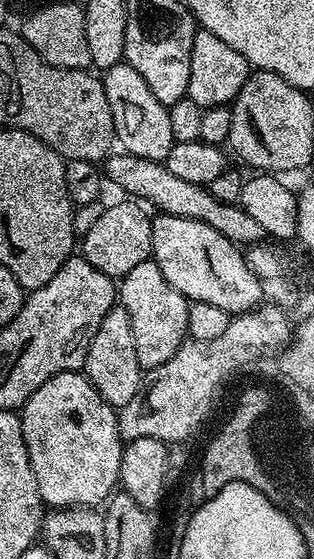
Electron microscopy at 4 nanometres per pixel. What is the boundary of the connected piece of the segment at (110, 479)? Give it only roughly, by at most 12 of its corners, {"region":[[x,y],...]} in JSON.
{"region":[[80,371],[19,416],[44,505],[103,504],[124,452]]}

